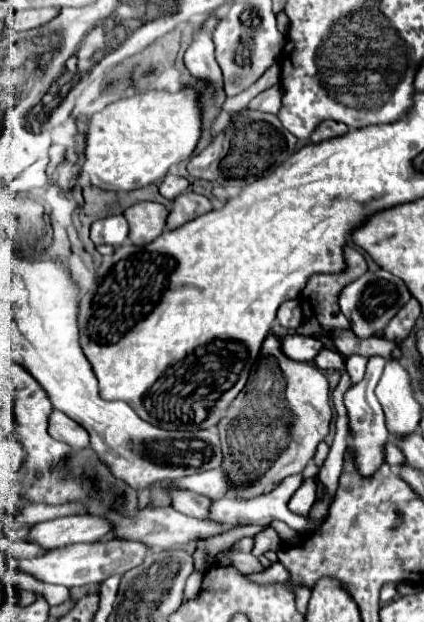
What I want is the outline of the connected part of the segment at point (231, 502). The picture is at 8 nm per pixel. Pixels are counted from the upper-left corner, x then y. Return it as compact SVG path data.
M301 474L289 476L285 478L285 482L281 482L281 486L277 486L275 490L271 490L269 494L261 494L257 498L223 498L223 500L215 500L211 502L211 520L223 522L223 524L259 524L259 526L269 526L273 520L281 520L285 522L289 528L293 528L295 532L299 532L301 536L311 536L317 534L323 526L323 522L313 522L313 518L309 516L297 516L287 508L289 498L295 494L295 490L301 486Z

